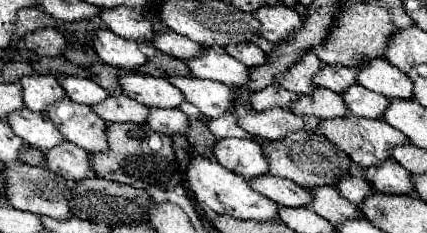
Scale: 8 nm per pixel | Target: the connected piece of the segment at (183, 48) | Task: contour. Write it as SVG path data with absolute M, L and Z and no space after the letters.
M157 31L157 37L155 37L153 45L161 53L177 57L177 59L183 59L183 61L193 59L195 55L199 55L199 53L205 51L203 45L199 45L199 43L195 43L195 41L179 35L175 31Z

